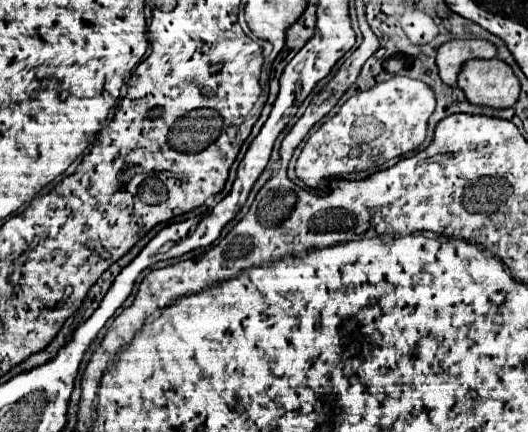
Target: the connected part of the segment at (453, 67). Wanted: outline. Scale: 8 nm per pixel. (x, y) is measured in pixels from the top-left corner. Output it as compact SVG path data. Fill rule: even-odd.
M454 39L454 41L444 43L442 47L438 47L438 53L436 53L436 65L440 69L440 79L446 85L454 87L462 63L474 57L492 59L496 57L496 47L484 39L468 39L468 41Z

